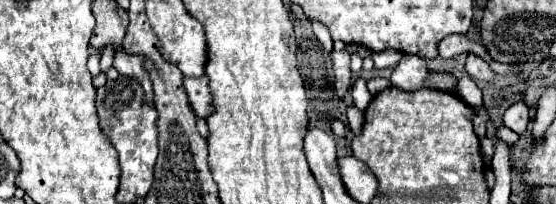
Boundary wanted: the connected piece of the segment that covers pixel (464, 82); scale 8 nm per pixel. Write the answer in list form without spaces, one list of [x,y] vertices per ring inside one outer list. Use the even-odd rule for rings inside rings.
[[[465,75],[465,77],[459,79],[457,95],[459,95],[463,101],[467,101],[471,107],[481,107],[481,105],[483,105],[483,95],[481,95],[479,87],[475,85],[475,81],[473,81],[469,75]]]

